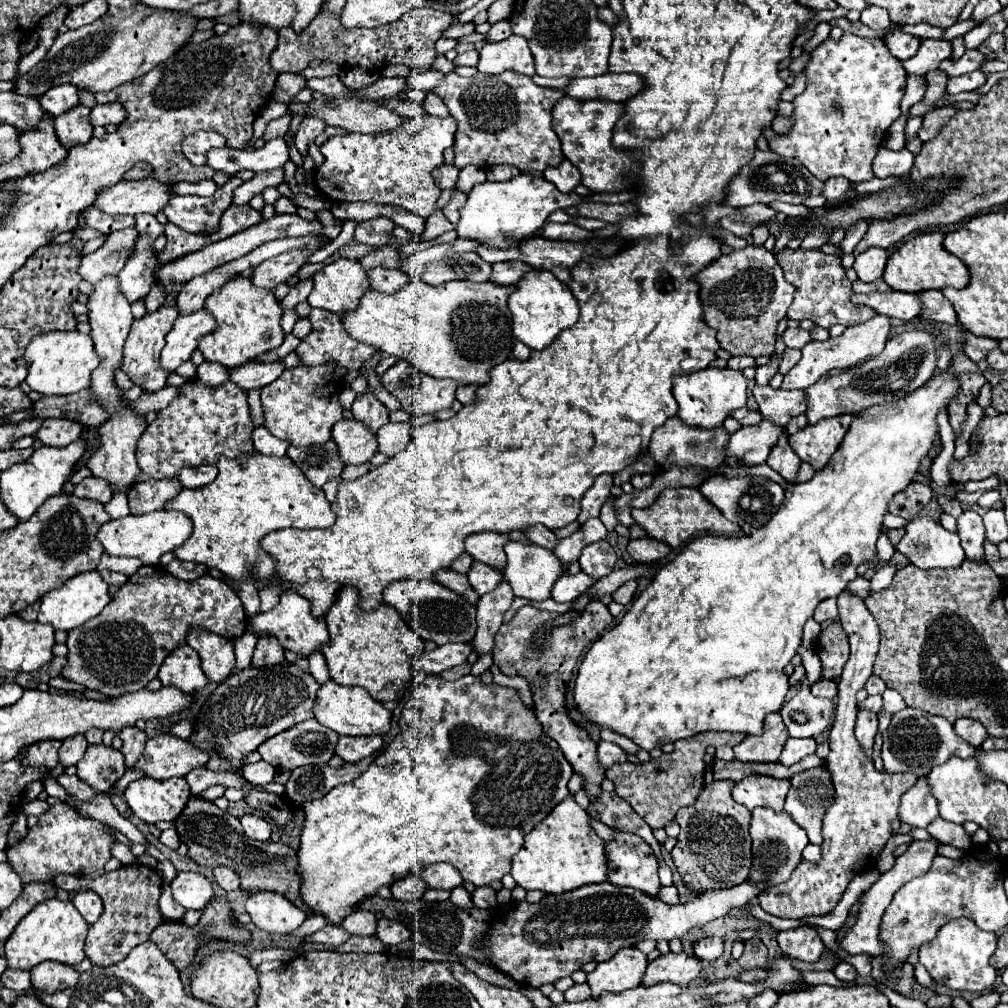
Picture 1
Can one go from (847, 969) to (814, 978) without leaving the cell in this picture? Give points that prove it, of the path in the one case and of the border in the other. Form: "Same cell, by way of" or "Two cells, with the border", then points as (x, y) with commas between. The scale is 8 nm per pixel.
Two cells, with the border (833, 970), (838, 980), (841, 980), (842, 982), (854, 981)

